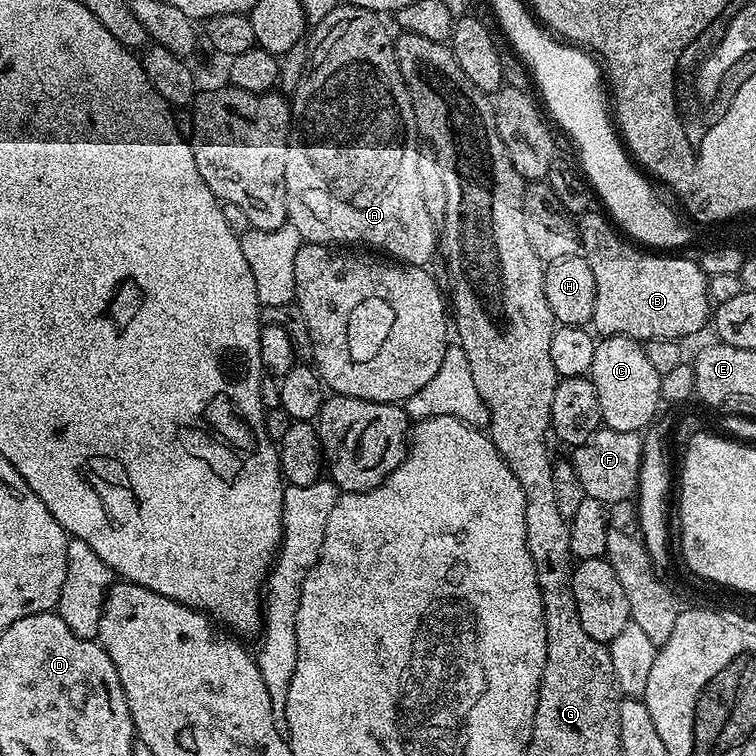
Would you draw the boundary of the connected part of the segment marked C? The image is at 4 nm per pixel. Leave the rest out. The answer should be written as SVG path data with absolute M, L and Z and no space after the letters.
M606 336L597 343L594 350L594 362L590 378L594 382L594 390L598 390L598 406L600 418L605 428L643 433L657 419L656 411L662 407L660 399L660 375L654 370L650 358L646 358L644 344L639 340L631 340L629 336Z

